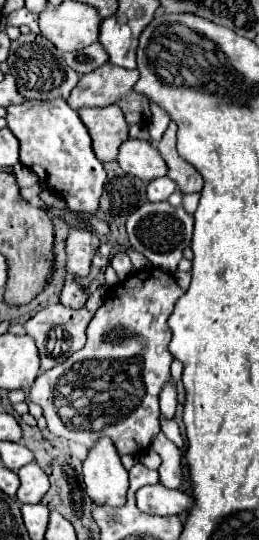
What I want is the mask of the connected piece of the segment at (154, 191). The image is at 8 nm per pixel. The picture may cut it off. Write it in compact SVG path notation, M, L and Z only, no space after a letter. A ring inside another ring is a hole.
M160 176L148 182L146 196L150 202L160 202L160 200L166 200L174 190L176 190L176 184L168 176Z

